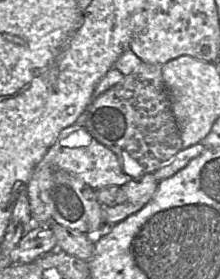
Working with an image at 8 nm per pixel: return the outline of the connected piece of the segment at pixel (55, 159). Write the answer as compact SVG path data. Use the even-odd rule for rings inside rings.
M76 126L75 129L68 134L60 133L52 147L35 167L25 188L32 218L43 224L48 224L52 220L40 198L40 179L50 177L55 171L66 171L81 179L94 190L107 186L123 186L130 180L130 177L123 172L117 156L111 150L95 140L85 126Z

